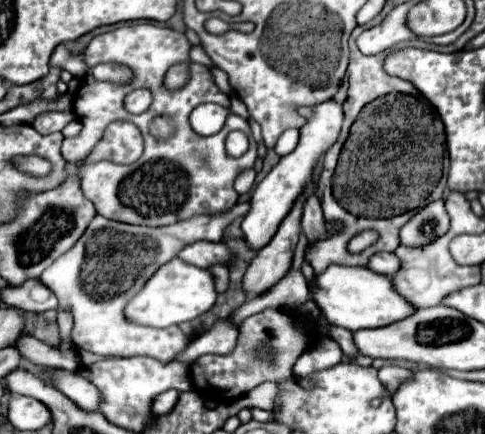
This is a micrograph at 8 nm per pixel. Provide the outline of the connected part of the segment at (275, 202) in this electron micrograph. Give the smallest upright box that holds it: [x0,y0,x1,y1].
[242,99,344,249]

